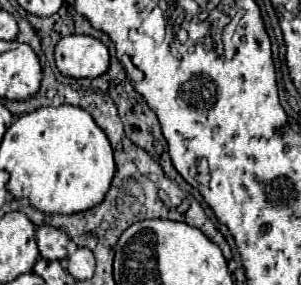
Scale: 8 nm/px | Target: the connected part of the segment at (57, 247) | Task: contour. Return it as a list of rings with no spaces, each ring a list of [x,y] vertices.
[[[42,225],[36,231],[36,241],[38,241],[40,255],[44,259],[62,261],[68,255],[70,239],[62,229],[56,229],[56,227],[50,227],[50,225]]]

